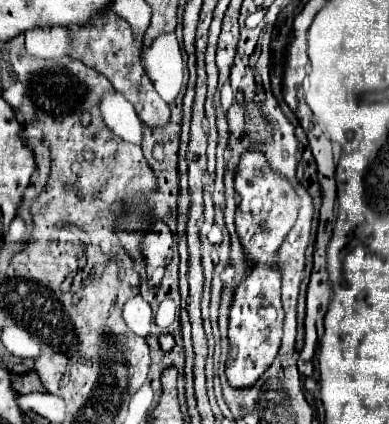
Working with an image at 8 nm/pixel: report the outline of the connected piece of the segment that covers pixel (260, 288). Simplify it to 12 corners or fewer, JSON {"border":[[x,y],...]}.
{"border":[[242,153],[234,225],[252,273],[228,313],[230,387],[248,389],[282,339],[278,249],[300,197]]}

